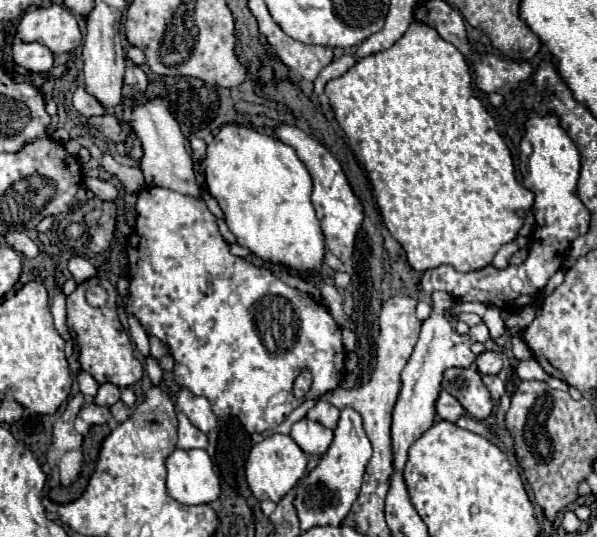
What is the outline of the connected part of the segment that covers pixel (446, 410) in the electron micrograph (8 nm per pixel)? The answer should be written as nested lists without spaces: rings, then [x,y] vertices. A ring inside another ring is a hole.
[[[446,390],[440,392],[440,398],[436,400],[436,412],[442,420],[450,420],[454,422],[456,418],[460,418],[464,414],[464,408],[460,406],[460,402]]]

